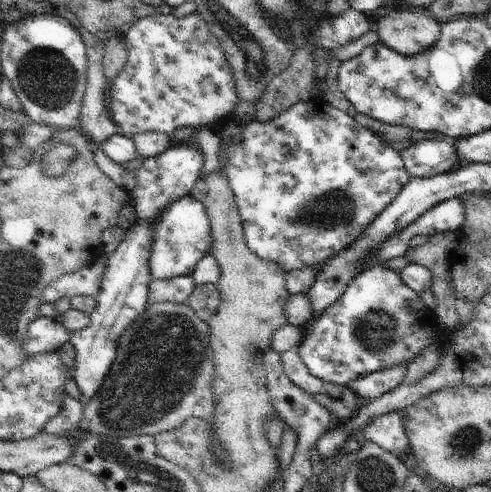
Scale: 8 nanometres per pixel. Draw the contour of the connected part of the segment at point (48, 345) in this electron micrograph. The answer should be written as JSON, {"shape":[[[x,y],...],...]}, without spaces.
{"shape":[[[40,315],[28,327],[22,352],[32,355],[52,354],[59,351],[70,340],[71,333],[64,328],[64,324],[56,318]]]}

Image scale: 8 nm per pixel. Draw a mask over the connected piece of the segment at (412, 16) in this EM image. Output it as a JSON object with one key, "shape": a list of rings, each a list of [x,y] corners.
{"shape":[[[389,7],[387,14],[373,24],[373,29],[380,43],[404,56],[414,56],[438,42],[440,26],[427,11]]]}

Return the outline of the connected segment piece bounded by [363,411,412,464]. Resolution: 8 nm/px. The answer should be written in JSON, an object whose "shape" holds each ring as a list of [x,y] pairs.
{"shape":[[[403,411],[374,418],[363,432],[368,441],[377,444],[380,448],[385,448],[406,464],[405,459],[412,454],[412,448],[404,430],[403,418]]]}

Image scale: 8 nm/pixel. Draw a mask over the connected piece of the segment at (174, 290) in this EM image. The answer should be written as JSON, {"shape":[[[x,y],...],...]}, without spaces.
{"shape":[[[177,276],[170,280],[151,280],[148,284],[148,301],[147,304],[154,303],[176,303],[182,304],[187,302],[187,298],[192,294],[196,283],[190,276]]]}

